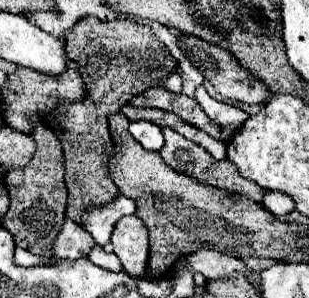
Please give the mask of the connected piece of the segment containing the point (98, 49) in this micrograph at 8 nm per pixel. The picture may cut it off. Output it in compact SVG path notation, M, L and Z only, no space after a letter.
M82 17L72 31L66 31L64 51L72 61L78 63L86 97L76 103L62 101L54 109L56 115L46 115L44 123L54 131L64 151L64 181L68 189L66 217L80 221L88 207L106 205L118 195L118 187L108 175L108 159L114 151L106 123L108 115L120 111L134 95L140 95L148 87L162 83L162 79L176 71L178 63L148 25L128 19L100 21L94 17Z

